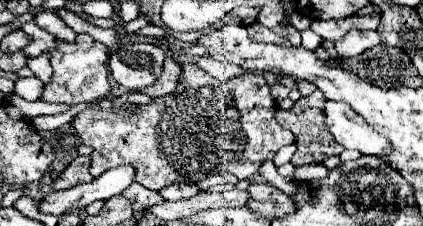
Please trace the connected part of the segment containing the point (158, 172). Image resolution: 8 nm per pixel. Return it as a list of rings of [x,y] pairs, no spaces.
[[[183,64],[183,76],[181,76],[181,82],[179,82],[179,86],[175,88],[173,94],[169,94],[169,96],[165,96],[165,98],[155,98],[151,104],[139,106],[139,112],[137,112],[137,114],[131,114],[131,116],[127,116],[127,114],[115,114],[115,112],[105,112],[105,110],[97,110],[97,108],[89,108],[89,110],[83,110],[81,114],[77,114],[77,118],[73,120],[73,126],[75,126],[75,132],[79,132],[83,144],[87,144],[87,146],[93,148],[93,152],[91,152],[91,168],[89,168],[91,176],[97,178],[97,176],[101,176],[103,172],[107,172],[109,168],[117,168],[117,166],[127,164],[127,166],[135,168],[135,172],[137,172],[137,182],[139,182],[139,184],[147,186],[149,190],[163,190],[163,188],[169,186],[169,184],[197,184],[199,180],[203,180],[203,178],[207,178],[207,176],[223,174],[223,172],[235,174],[235,176],[241,178],[241,180],[243,180],[243,178],[251,178],[253,174],[257,174],[257,170],[259,170],[259,166],[261,166],[263,160],[273,158],[275,152],[277,152],[281,146],[293,144],[293,134],[291,134],[289,130],[281,128],[281,126],[275,122],[275,118],[273,118],[273,112],[275,112],[275,110],[277,110],[277,104],[275,104],[275,100],[273,100],[271,94],[269,94],[269,86],[267,86],[267,80],[265,80],[263,74],[247,72],[247,74],[241,74],[241,76],[237,76],[237,78],[229,80],[229,82],[221,82],[221,80],[213,78],[211,74],[207,74],[205,70],[201,70],[199,66]]]

